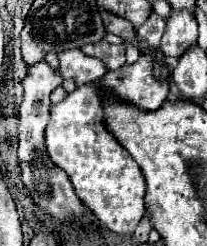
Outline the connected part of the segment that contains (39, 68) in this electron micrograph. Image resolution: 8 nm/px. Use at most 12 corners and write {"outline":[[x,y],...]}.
{"outline":[[44,60],[24,78],[18,122],[22,180],[58,222],[84,218],[68,174],[44,146],[50,92]]}

